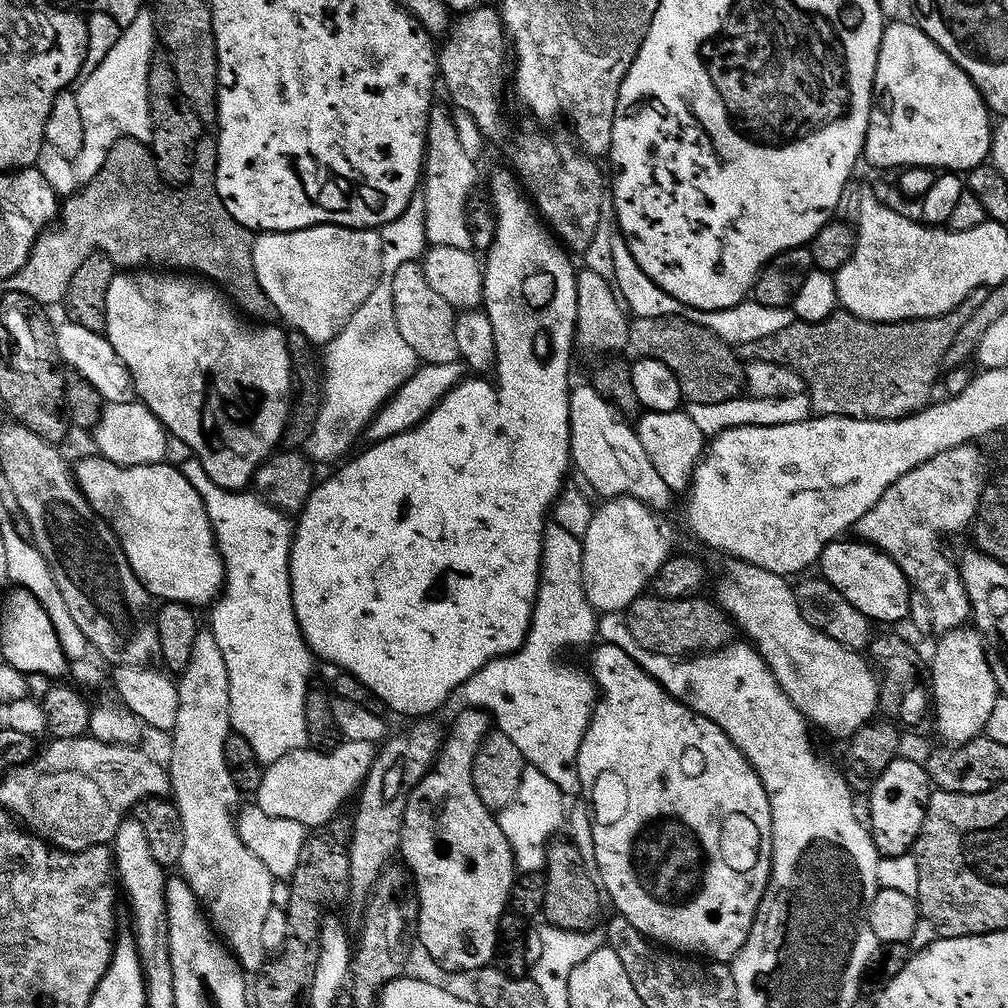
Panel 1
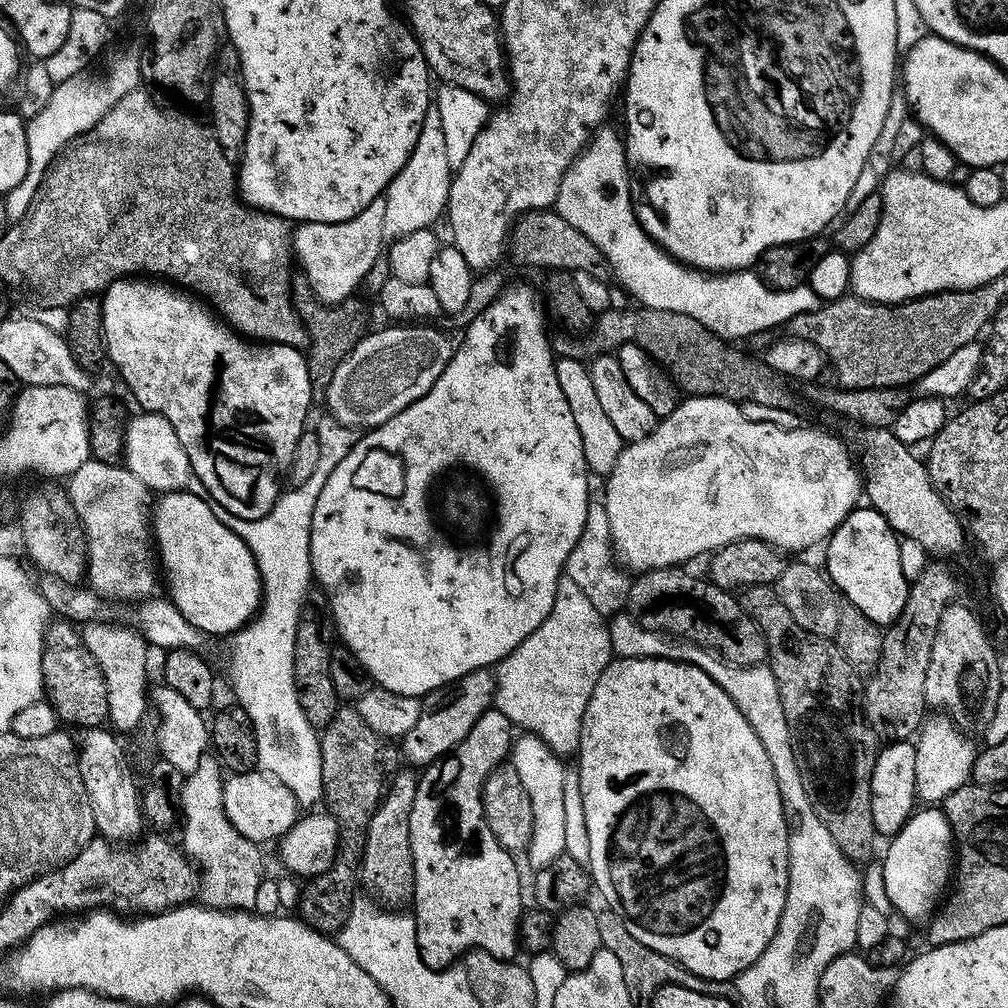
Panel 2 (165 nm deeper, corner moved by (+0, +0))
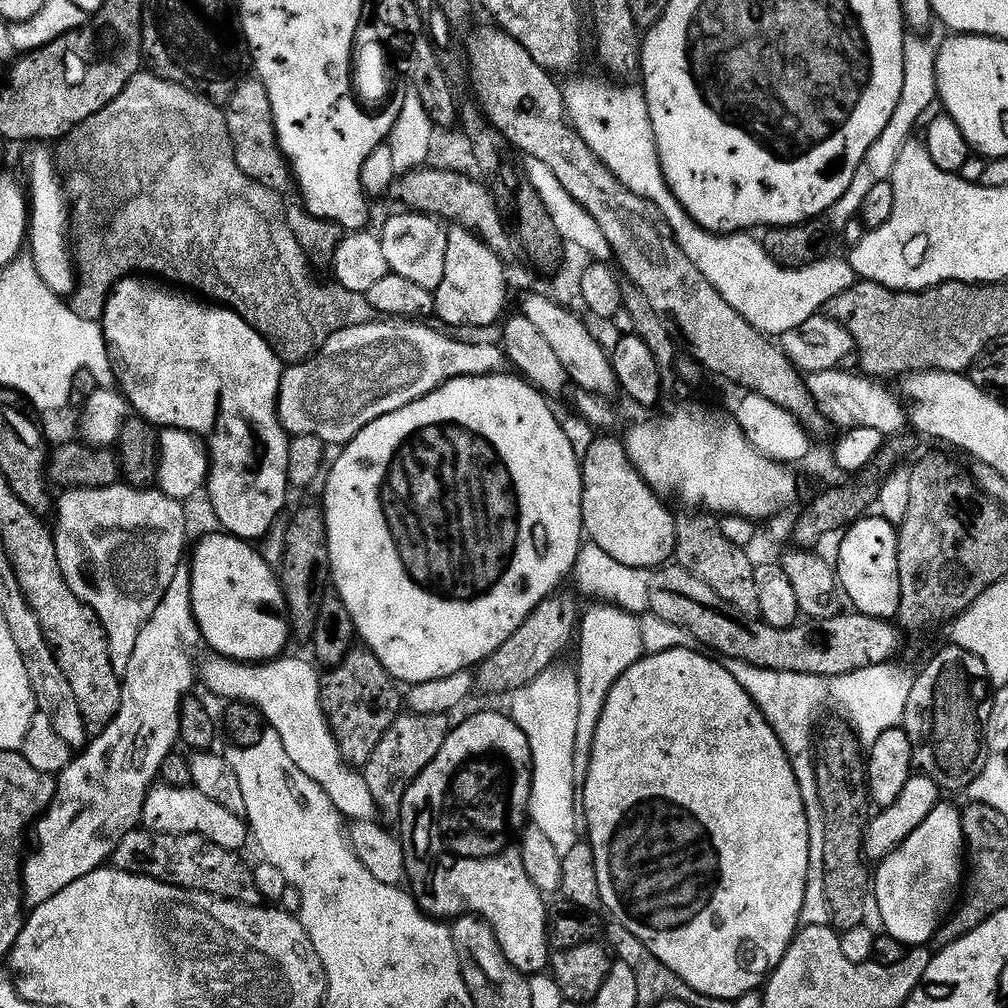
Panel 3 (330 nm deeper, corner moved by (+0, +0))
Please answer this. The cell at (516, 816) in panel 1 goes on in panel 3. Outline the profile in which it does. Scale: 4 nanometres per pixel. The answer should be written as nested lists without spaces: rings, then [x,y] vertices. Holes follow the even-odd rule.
[[[559,666],[542,670],[542,674],[514,689],[510,700],[512,721],[526,734],[532,755],[532,785],[526,816],[542,834],[546,834],[562,857],[578,839],[578,773],[574,770],[574,729],[578,719],[575,671]]]

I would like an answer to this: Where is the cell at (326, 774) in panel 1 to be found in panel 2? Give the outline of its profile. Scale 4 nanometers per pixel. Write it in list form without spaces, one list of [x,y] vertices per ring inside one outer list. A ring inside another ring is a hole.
[[[260,770],[250,772],[237,772],[229,775],[224,781],[224,813],[229,822],[246,838],[250,838],[257,846],[264,846],[267,840],[279,841],[281,836],[285,836],[298,819],[298,801],[292,789],[288,787],[283,779],[271,774],[265,774]]]

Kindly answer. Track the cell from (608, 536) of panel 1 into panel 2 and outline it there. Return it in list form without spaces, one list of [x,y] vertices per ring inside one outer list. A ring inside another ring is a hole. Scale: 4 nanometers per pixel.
[[[688,396],[681,399],[672,414],[661,419],[650,434],[646,434],[641,440],[633,440],[625,443],[623,450],[612,471],[607,473],[604,484],[602,501],[606,508],[610,522],[610,534],[612,535],[612,551],[615,559],[625,569],[639,574],[649,572],[655,568],[675,568],[687,565],[687,560],[695,556],[712,554],[717,549],[727,546],[735,540],[760,539],[772,545],[773,548],[788,552],[800,552],[803,548],[812,548],[815,544],[823,545],[831,536],[832,531],[845,520],[852,509],[857,507],[862,496],[862,472],[852,461],[848,448],[836,436],[828,432],[819,432],[816,428],[783,428],[771,424],[768,421],[758,421],[747,417],[743,407],[726,398],[714,398],[713,396]]]

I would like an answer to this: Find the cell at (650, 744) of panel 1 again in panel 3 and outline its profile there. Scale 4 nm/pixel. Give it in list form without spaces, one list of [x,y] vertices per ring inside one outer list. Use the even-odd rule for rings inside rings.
[[[664,646],[660,652],[649,651],[635,660],[610,686],[598,726],[594,730],[594,742],[590,746],[588,768],[582,774],[582,787],[578,800],[582,805],[582,820],[588,823],[586,839],[594,850],[594,870],[598,870],[598,894],[603,911],[612,915],[617,924],[626,926],[634,938],[638,938],[682,982],[686,982],[701,996],[713,996],[725,1002],[734,1002],[747,992],[759,989],[769,972],[786,954],[792,937],[801,923],[800,911],[806,890],[810,834],[806,822],[806,810],[798,782],[794,778],[792,764],[786,758],[786,750],[778,742],[770,722],[758,710],[758,706],[738,686],[730,670],[719,659],[692,646]]]

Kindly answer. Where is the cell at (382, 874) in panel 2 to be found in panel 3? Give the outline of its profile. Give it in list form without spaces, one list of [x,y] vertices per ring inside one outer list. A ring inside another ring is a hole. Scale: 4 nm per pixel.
[[[404,710],[394,718],[394,722],[390,722],[386,734],[378,738],[378,744],[362,766],[362,775],[370,790],[370,798],[374,798],[376,803],[376,812],[384,815],[385,821],[399,821],[402,798],[410,782],[414,782],[414,778],[428,765],[430,758],[438,754],[450,727],[448,719],[443,712],[422,714]]]

